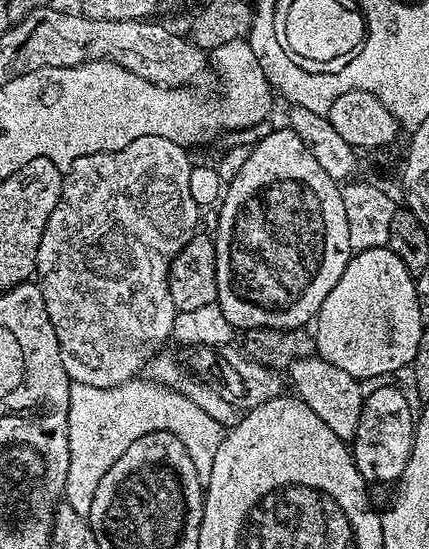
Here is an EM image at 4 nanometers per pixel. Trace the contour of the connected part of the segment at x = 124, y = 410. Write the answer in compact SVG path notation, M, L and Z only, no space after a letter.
M137 378L113 388L73 384L68 429L70 470L66 472L63 499L75 512L83 513L94 498L94 490L98 490L98 482L122 458L126 446L147 432L164 432L164 424L144 424L144 392L140 392L140 378Z

